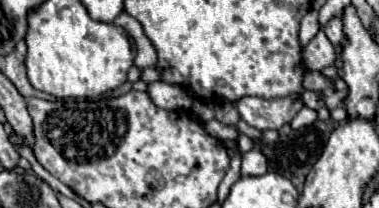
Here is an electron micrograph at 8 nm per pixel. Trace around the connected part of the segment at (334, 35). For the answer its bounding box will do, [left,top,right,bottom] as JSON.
[325,18,345,46]

